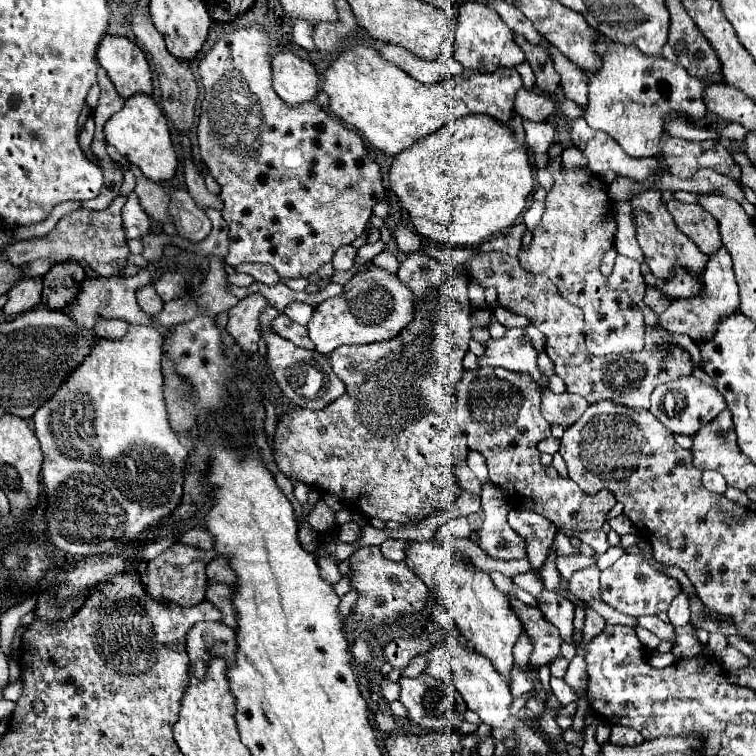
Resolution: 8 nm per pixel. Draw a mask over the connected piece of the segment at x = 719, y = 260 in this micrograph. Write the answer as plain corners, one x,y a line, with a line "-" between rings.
725,247
709,255
709,261
703,271
703,283
705,283
705,295
701,301
681,301
673,303
665,313
659,315
659,327
671,333
687,333
695,343
701,339
707,339
713,335
713,327
717,325
717,319
731,315
739,307
739,289
733,275
733,261

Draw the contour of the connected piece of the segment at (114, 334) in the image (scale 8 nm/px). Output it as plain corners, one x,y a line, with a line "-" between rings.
105,319
105,321
101,321
99,325
97,325
97,329
95,329
95,333
99,335
99,337
105,337
105,339
119,339
121,335
125,335
125,331
127,331
127,323
125,321
119,321
119,319

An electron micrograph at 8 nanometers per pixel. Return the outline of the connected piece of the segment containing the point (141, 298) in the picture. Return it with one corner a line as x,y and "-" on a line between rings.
145,285
141,289
137,289
137,303
139,307
147,313
147,315
155,315
157,311
161,311
163,301
159,299
159,295
155,293
153,285

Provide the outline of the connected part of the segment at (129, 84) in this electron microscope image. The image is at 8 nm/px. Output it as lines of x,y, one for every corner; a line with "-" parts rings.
105,35
99,43
97,59
123,99
135,93
151,93
149,63
145,53
131,39

